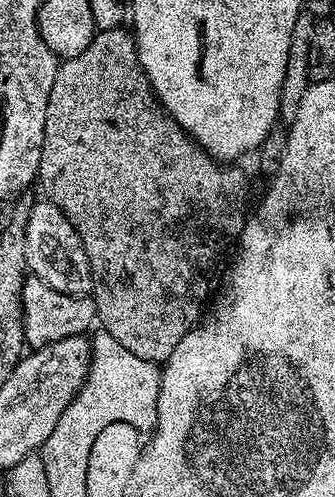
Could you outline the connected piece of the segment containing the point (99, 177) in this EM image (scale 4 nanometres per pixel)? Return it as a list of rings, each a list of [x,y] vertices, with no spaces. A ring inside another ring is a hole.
[[[126,26],[96,30],[93,41],[89,41],[89,49],[85,49],[85,53],[77,53],[77,57],[60,62],[53,89],[49,89],[49,109],[45,109],[45,141],[41,149],[37,183],[40,188],[43,186],[43,191],[47,194],[44,195],[46,202],[57,205],[57,209],[61,209],[65,217],[69,217],[73,229],[77,229],[81,237],[81,245],[85,245],[85,257],[89,257],[91,270],[95,314],[102,330],[108,331],[119,344],[125,345],[125,349],[129,349],[129,353],[134,353],[136,357],[156,365],[166,363],[173,349],[177,349],[181,337],[185,337],[185,333],[189,333],[204,314],[212,298],[211,286],[215,283],[215,274],[219,271],[219,262],[222,261],[223,254],[238,244],[243,224],[249,218],[247,175],[239,165],[224,165],[220,160],[213,158],[190,135],[186,135],[181,125],[177,125],[177,121],[173,121],[173,117],[163,110],[163,106],[155,98],[155,91],[149,85],[149,77],[145,77],[139,64],[135,36]]]

